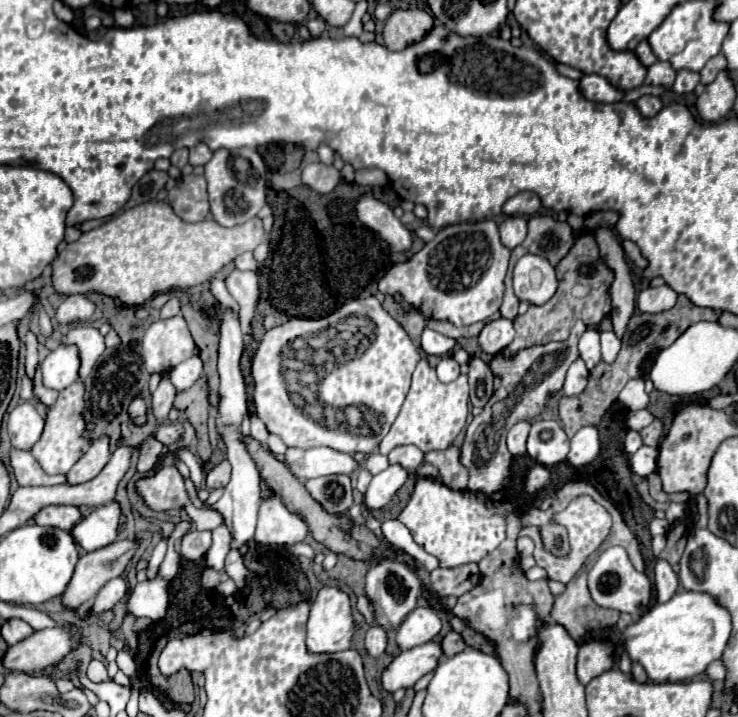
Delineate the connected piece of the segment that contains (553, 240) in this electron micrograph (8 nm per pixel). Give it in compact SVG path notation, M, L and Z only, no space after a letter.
M534 215L528 221L526 241L512 251L510 265L514 265L526 253L540 255L550 263L558 263L566 257L572 245L574 245L574 237L568 223L556 221L550 215Z

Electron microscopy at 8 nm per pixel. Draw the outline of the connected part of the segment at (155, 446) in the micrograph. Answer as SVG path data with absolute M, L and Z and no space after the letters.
M146 439L144 449L142 449L142 455L140 455L138 465L136 465L138 473L148 473L148 471L154 467L154 463L158 461L158 457L160 457L162 451L164 451L164 445L162 445L160 441L156 441L156 439Z

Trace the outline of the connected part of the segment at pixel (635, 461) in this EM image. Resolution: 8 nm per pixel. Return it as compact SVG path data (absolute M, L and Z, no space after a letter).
M642 445L632 457L630 457L630 467L636 475L640 477L648 477L652 471L656 471L656 457L658 451L654 447Z

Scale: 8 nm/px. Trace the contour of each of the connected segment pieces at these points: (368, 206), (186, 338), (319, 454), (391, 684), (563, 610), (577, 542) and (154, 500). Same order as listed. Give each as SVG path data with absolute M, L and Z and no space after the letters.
M364 195L356 205L356 213L366 227L376 231L390 245L392 251L410 251L412 231L392 213L392 209L386 203L374 199L372 195Z
M182 315L164 321L158 319L144 333L142 359L148 373L168 373L192 357L194 351L196 345Z
M288 447L284 459L286 459L286 467L302 481L322 475L334 475L334 473L350 475L358 467L352 455L334 451L330 447L314 447L314 449Z
M428 641L424 645L400 653L396 659L392 659L392 663L382 675L384 689L394 693L400 687L412 687L420 677L436 669L442 655L442 643L436 641Z
M576 577L566 585L566 591L556 597L552 609L552 621L560 621L572 639L580 641L592 629L608 629L618 621L618 611L596 605L590 597L586 577Z
M581 495L575 498L564 511L555 514L552 521L566 527L569 534L572 551L571 554L562 557L562 559L554 557L552 553L548 553L548 551L544 549L542 535L540 535L540 529L538 529L538 527L534 527L534 525L524 527L524 529L520 531L520 535L526 535L526 537L532 537L532 539L534 539L534 543L536 543L536 549L534 549L536 565L544 567L552 579L562 581L562 583L568 583L568 581L578 573L578 569L581 569L582 565L586 565L588 555L592 555L592 553L600 547L600 543L606 539L606 535L608 535L608 531L610 531L610 527L612 527L612 521L610 521L610 515L606 509L602 505L598 505L598 503L588 495Z
M164 465L154 475L144 477L136 483L136 489L154 511L170 511L184 507L190 519L198 513L198 509L190 503L182 475L174 465Z

